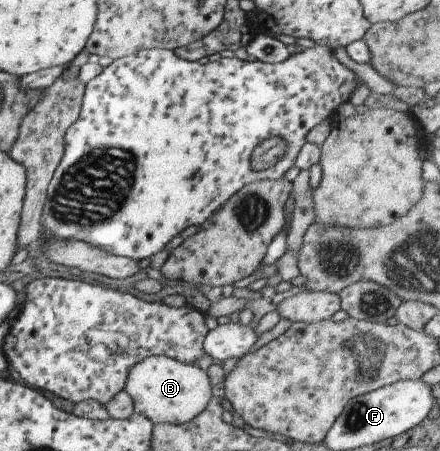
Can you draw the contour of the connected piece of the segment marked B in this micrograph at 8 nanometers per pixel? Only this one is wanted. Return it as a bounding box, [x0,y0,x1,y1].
[123,355,212,425]

